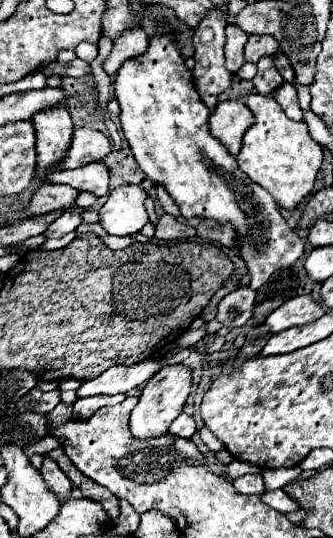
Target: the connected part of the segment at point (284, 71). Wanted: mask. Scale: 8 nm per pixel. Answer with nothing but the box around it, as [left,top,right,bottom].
[273,53,295,83]

